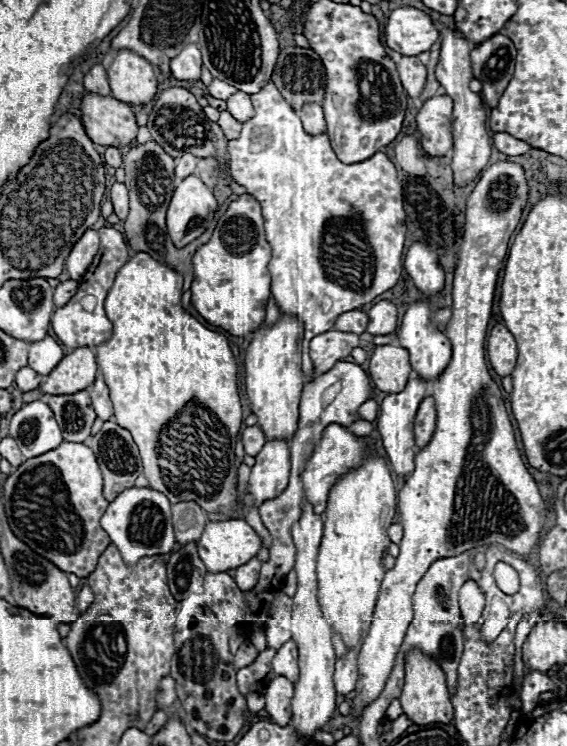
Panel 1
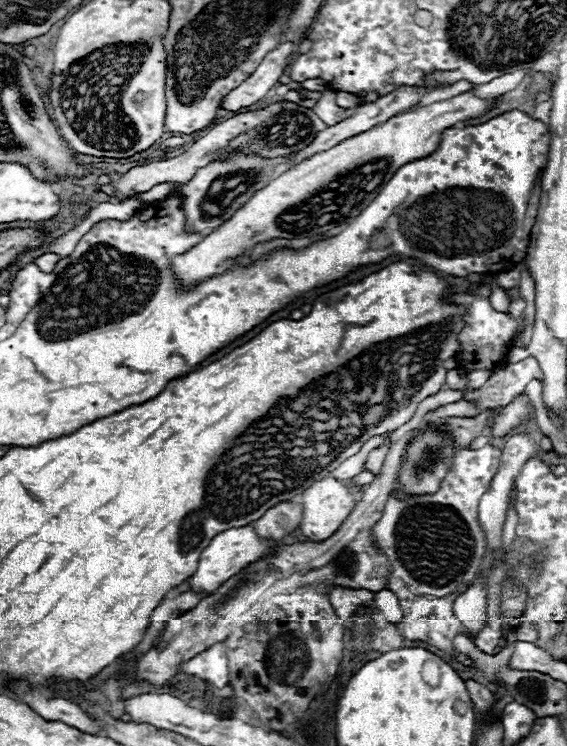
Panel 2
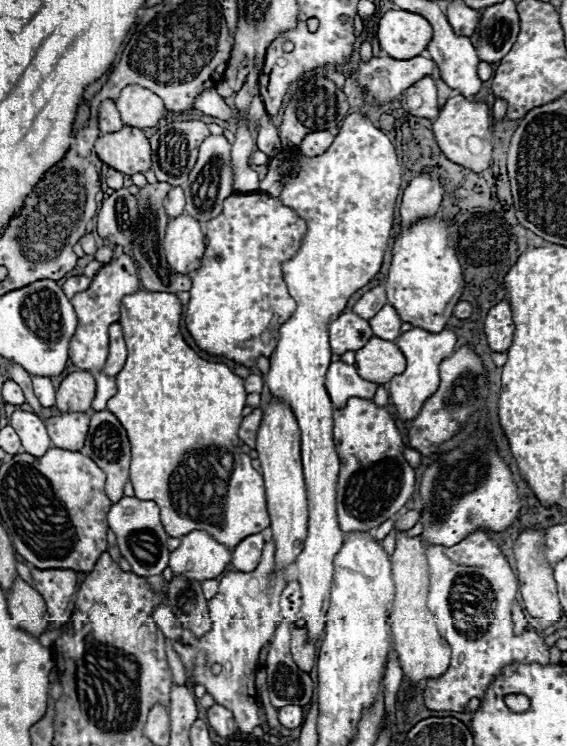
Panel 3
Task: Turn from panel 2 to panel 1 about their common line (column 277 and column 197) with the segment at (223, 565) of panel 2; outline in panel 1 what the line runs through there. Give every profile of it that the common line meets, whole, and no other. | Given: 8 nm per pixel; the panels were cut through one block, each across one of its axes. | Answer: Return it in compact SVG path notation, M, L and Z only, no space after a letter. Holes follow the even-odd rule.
M244 520L208 522L206 530L202 532L202 538L196 542L198 554L200 554L202 562L206 564L208 572L226 572L226 570L232 570L232 568L238 568L238 566L246 564L246 560L250 560L258 554L260 544L262 544L260 536Z

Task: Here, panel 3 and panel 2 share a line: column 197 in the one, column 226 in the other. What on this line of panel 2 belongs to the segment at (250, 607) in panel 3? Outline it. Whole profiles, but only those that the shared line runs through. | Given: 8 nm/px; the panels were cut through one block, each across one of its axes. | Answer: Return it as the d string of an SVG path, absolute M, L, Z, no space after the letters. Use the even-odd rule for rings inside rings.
M218 642L192 660L184 662L180 666L180 672L194 674L202 680L208 680L216 688L224 688L228 684L228 664L226 664L226 646L224 642Z

